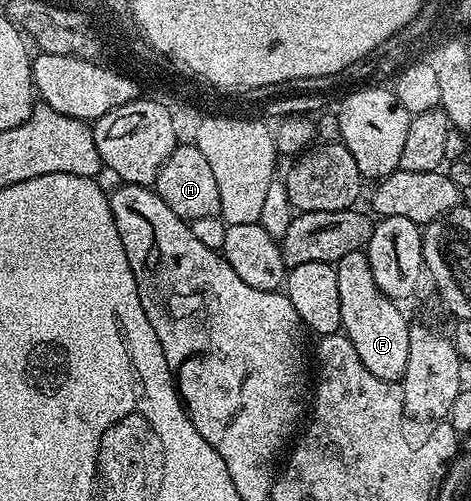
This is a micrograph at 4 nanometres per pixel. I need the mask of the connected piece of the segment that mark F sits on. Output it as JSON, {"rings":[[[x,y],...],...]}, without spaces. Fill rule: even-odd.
{"rings":[[[357,249],[344,255],[336,264],[338,282],[340,283],[340,319],[346,338],[356,347],[356,355],[360,355],[360,363],[372,371],[372,375],[380,375],[380,379],[401,382],[404,371],[408,367],[408,351],[410,350],[411,322],[401,313],[399,302],[393,301],[380,287],[376,287],[376,279],[372,279],[372,267],[368,267],[368,259],[363,250]]]}

